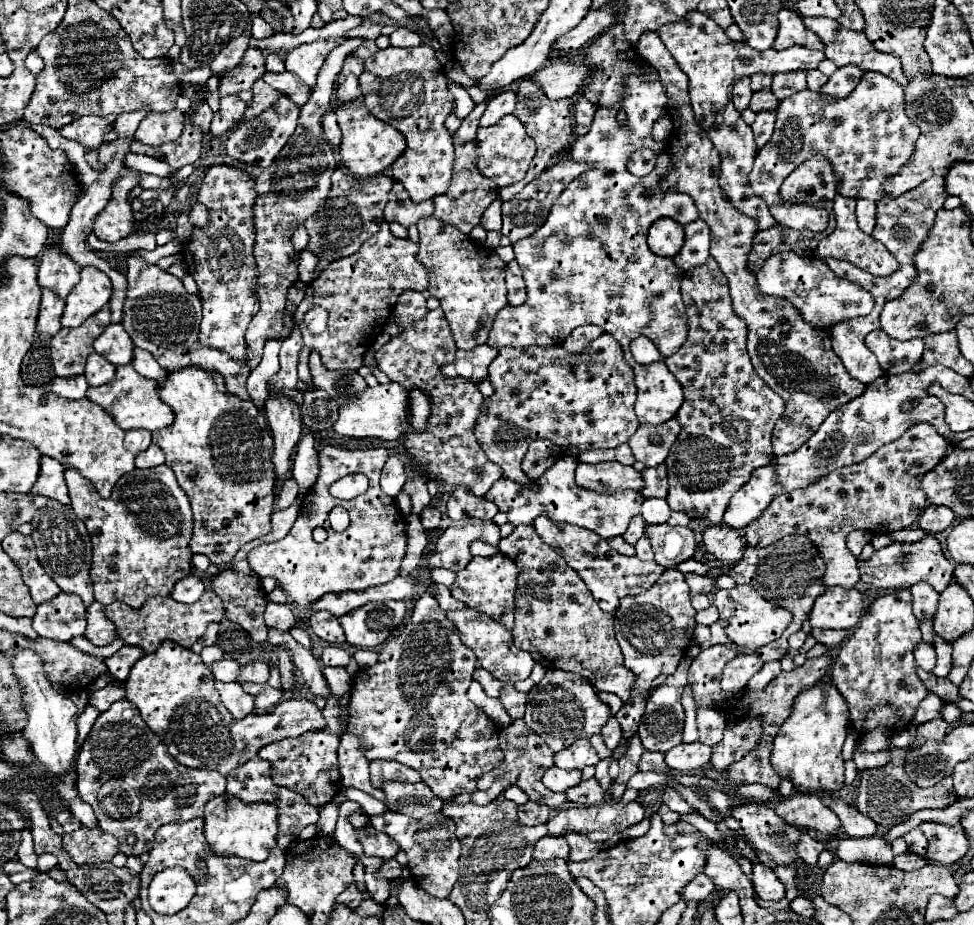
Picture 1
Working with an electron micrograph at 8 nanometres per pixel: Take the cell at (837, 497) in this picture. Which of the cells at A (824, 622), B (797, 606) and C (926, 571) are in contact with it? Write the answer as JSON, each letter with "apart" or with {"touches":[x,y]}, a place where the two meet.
{"A":{"touches":[840,586]},"B":{"touches":[810,541]},"C":{"touches":[858,569]}}

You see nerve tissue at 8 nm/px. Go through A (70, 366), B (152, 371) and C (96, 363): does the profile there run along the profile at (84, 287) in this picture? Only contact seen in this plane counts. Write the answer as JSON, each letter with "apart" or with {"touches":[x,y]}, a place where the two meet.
{"A":{"touches":[86,318]},"B":"apart","C":"apart"}

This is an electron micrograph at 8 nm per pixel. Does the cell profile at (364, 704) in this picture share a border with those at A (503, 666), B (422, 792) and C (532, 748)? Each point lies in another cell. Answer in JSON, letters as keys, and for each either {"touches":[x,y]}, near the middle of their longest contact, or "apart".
{"A":{"touches":[461,639]},"B":{"touches":[433,791]},"C":{"touches":[501,750]}}

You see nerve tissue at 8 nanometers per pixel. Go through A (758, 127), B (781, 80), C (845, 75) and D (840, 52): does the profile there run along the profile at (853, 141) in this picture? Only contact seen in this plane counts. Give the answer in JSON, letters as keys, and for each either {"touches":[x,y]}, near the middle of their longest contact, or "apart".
{"A":{"touches":[772,130]},"B":{"touches":[793,95]},"C":{"touches":[848,94]},"D":{"touches":[886,75]}}

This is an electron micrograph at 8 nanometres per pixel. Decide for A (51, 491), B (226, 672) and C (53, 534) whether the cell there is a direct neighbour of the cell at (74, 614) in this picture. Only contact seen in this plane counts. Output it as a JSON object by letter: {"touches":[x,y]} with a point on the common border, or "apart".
{"A":"apart","B":"apart","C":{"touches":[78,595]}}

